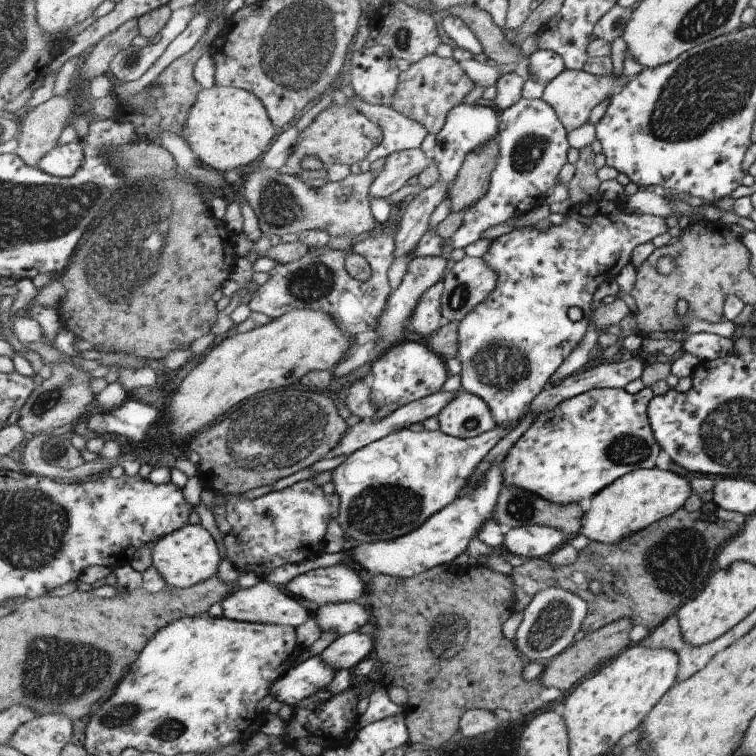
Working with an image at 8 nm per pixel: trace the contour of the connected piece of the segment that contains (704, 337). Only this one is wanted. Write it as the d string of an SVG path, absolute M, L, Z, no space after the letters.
M689 333L681 340L681 348L685 353L691 353L702 360L713 360L729 355L732 352L733 341L729 338L710 333Z

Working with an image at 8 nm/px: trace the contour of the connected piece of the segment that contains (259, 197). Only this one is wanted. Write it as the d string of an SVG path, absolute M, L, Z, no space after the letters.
M260 161L248 165L241 185L243 196L259 218L259 228L264 235L281 237L299 235L307 230L327 230L331 237L350 236L357 242L377 228L377 218L371 212L369 200L369 188L377 178L373 172L351 174L339 182L324 181L320 188L313 188L293 175L263 169L260 165Z

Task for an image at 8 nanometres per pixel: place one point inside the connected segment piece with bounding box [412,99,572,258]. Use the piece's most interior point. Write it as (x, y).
(533, 143)

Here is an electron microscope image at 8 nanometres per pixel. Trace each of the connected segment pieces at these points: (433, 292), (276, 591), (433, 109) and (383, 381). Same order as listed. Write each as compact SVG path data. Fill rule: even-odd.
M441 281L423 294L421 304L415 308L415 314L411 314L411 327L415 332L431 336L448 324L443 316L444 289L445 284Z
M263 579L252 587L238 588L231 592L229 596L221 602L223 617L244 623L265 623L266 625L289 625L297 628L305 624L309 617L313 616L313 611L303 608L301 602L295 600L296 597L287 592L280 585L267 584Z
M430 55L417 63L411 63L407 70L399 74L399 86L393 100L393 107L404 116L423 124L430 134L439 134L453 108L461 105L467 94L473 92L477 84L467 76L461 64L453 58Z
M403 342L399 346L395 346L393 350L389 350L385 356L381 356L379 360L373 361L372 371L370 373L371 392L369 392L369 400L371 404L375 404L377 408L396 403L399 407L407 404L413 404L417 400L432 396L439 393L443 388L443 384L449 378L446 360L438 356L429 345L423 346L421 342Z

